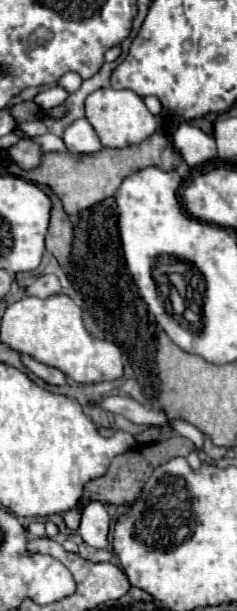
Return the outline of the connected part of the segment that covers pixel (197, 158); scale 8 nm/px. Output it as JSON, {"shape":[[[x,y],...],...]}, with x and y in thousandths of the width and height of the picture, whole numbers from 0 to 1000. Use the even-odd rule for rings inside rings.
{"shape":[[[764,203],[747,209],[730,219],[730,239],[747,239],[797,275],[840,275],[916,262],[907,226],[873,223],[857,213],[806,203]]]}

